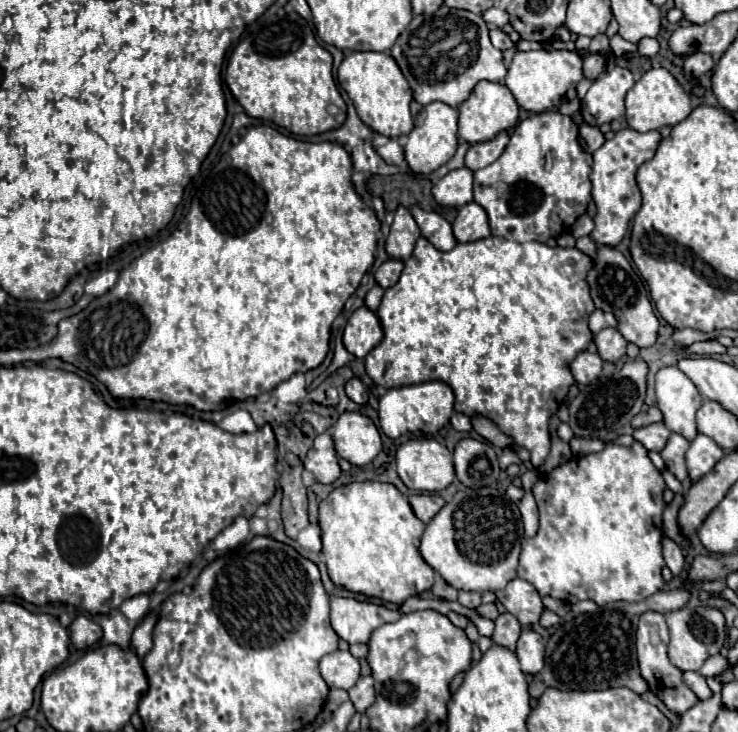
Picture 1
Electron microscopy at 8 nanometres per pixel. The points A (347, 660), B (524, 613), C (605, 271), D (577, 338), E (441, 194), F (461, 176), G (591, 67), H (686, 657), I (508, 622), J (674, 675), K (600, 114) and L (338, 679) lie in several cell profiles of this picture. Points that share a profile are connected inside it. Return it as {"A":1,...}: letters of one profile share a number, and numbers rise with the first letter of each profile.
{"A":1,"B":2,"C":3,"D":4,"E":5,"F":5,"G":6,"H":7,"I":8,"J":9,"K":10,"L":1}

